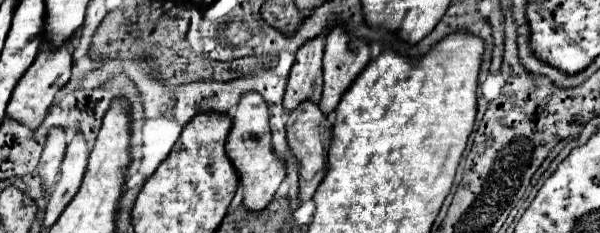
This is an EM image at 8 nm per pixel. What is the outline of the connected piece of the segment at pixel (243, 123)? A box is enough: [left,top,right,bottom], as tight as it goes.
[226,92,286,210]

